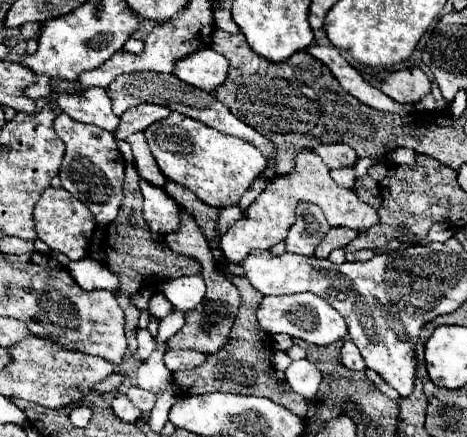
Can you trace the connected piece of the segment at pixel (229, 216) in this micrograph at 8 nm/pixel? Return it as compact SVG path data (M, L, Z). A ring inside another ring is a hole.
M230 206L230 208L224 208L220 212L220 226L218 226L218 238L242 216L242 210L238 206Z

